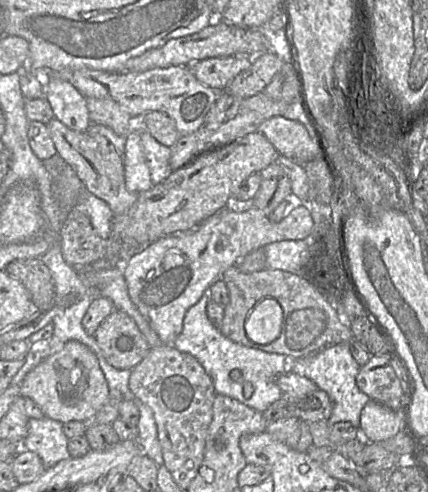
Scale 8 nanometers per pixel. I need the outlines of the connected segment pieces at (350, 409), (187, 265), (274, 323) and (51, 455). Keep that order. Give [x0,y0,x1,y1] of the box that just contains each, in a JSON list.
[[285,343,370,427],[124,205,315,345],[245,298,283,344],[21,416,71,469]]

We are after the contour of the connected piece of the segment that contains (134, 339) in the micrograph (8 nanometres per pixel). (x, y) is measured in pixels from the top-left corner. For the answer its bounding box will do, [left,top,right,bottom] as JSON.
[94,309,151,369]

